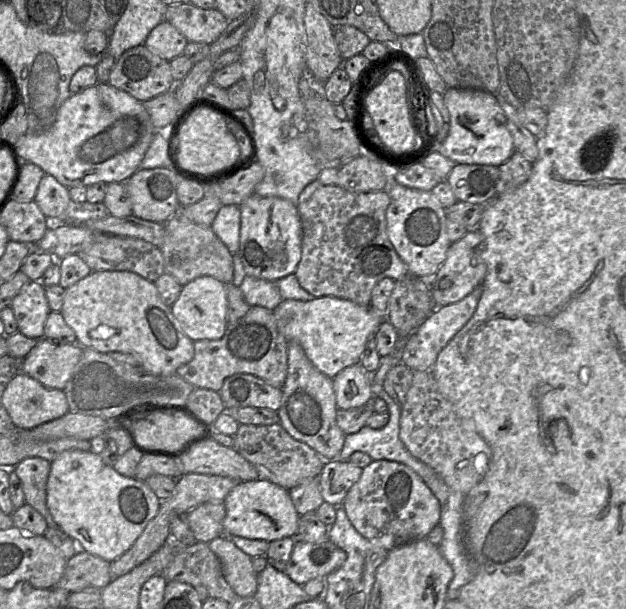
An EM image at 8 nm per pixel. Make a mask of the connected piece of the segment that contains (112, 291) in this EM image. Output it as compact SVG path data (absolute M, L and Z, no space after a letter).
M91 271L65 289L60 311L83 348L133 355L147 373L171 375L194 356L194 341L180 328L154 283L131 271Z

